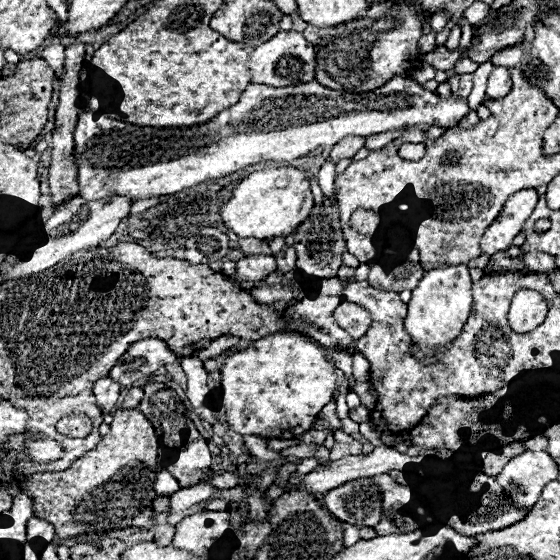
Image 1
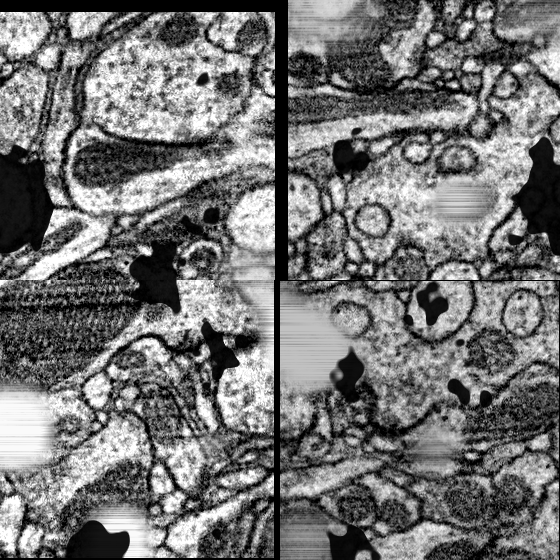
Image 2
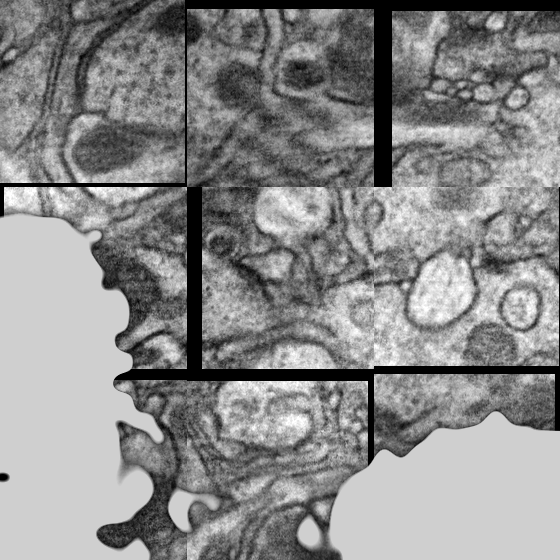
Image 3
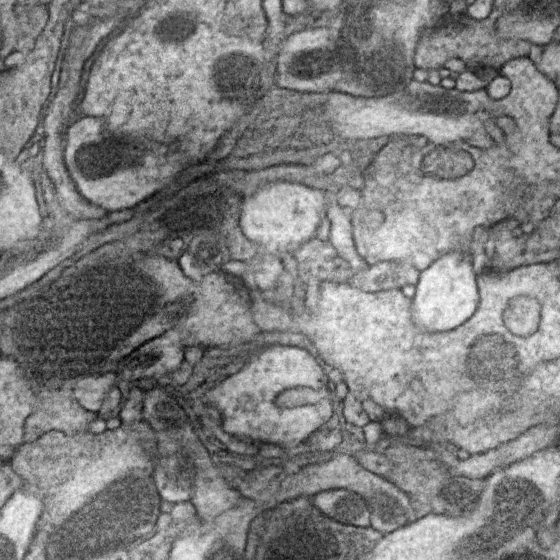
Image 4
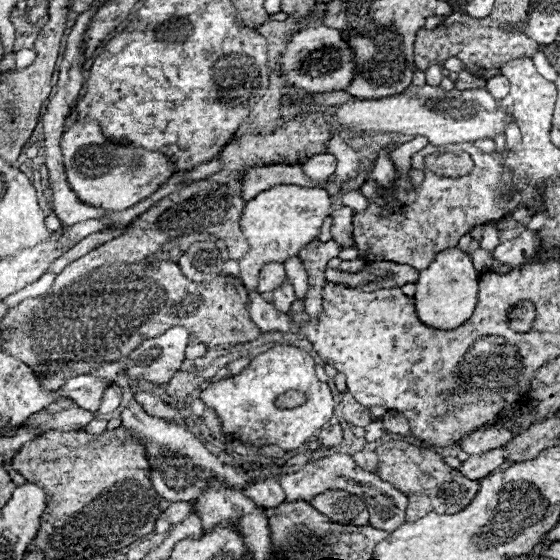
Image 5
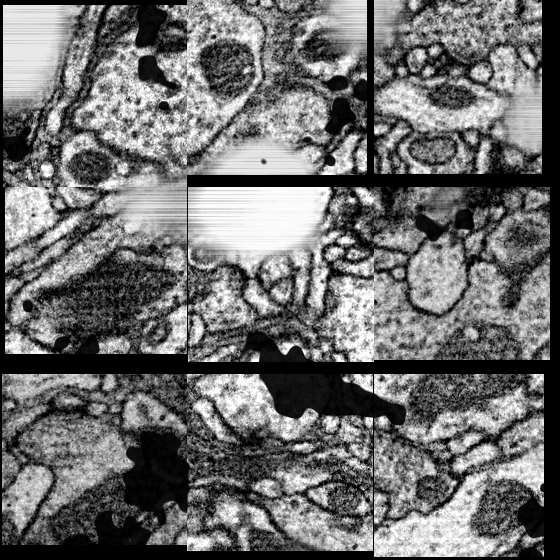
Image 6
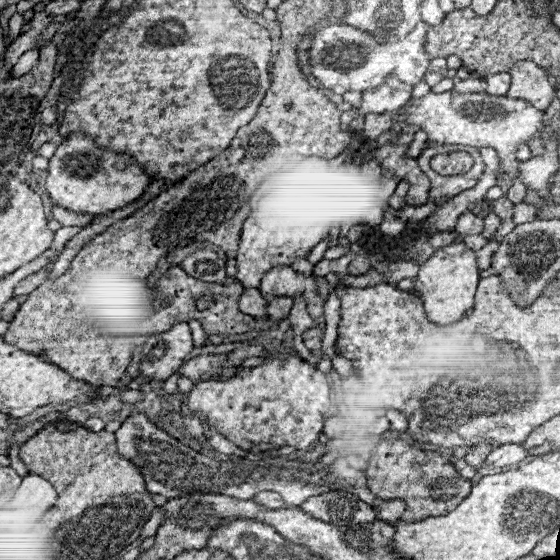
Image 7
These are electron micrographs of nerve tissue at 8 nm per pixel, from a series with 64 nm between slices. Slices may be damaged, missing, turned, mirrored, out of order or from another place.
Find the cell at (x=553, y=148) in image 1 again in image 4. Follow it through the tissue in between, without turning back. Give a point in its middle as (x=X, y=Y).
(x=559, y=120)

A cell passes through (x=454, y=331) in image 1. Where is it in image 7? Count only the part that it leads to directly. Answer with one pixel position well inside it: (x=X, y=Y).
(x=447, y=283)

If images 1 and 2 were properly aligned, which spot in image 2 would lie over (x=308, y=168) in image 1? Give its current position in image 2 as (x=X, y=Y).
(x=315, y=167)

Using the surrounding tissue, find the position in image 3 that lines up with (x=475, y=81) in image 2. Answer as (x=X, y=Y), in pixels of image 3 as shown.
(x=486, y=92)

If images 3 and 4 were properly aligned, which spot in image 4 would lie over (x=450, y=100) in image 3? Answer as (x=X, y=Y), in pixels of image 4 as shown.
(x=432, y=90)

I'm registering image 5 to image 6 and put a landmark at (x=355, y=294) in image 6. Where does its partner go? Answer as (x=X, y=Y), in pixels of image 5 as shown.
(x=354, y=305)

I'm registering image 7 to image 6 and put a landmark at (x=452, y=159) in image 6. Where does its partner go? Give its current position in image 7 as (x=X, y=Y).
(x=470, y=173)

